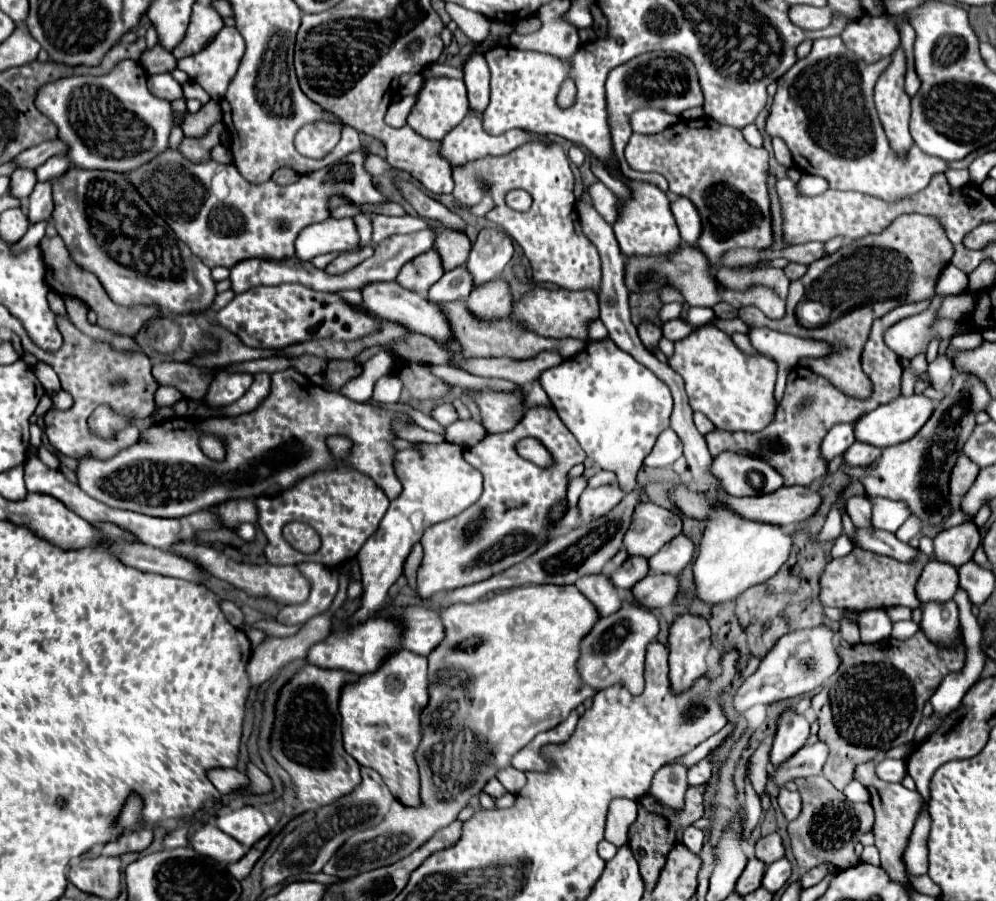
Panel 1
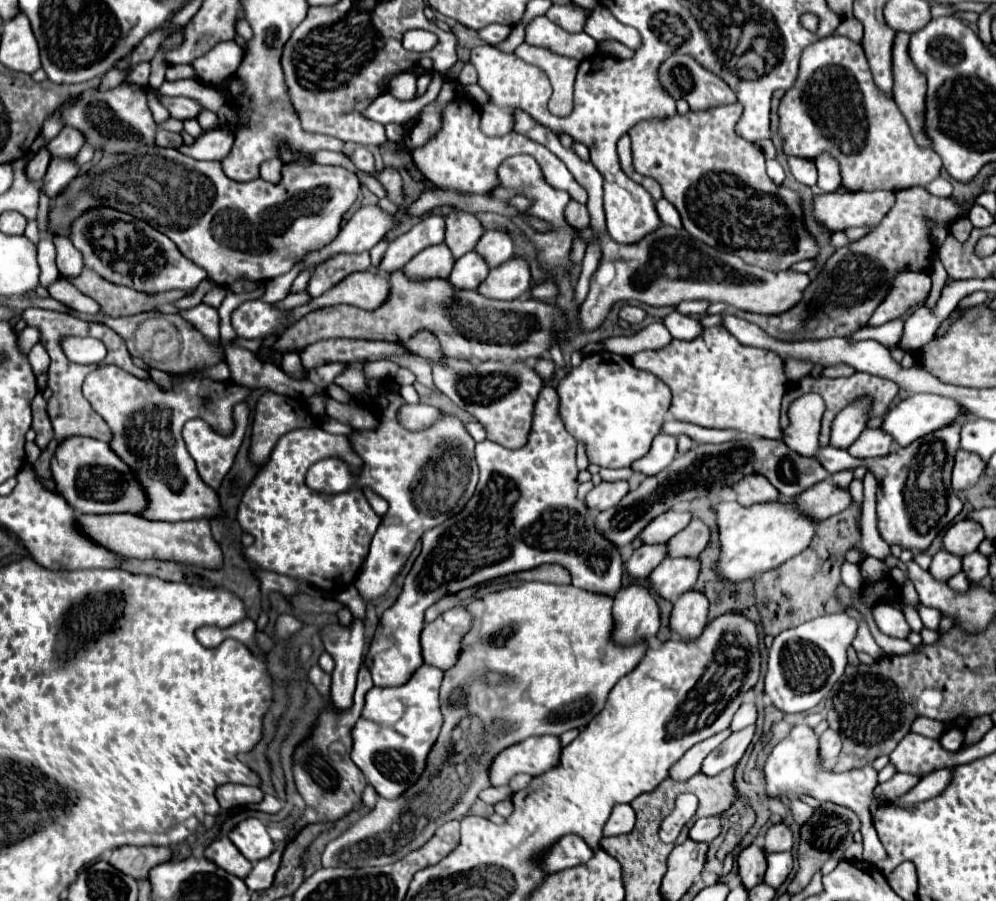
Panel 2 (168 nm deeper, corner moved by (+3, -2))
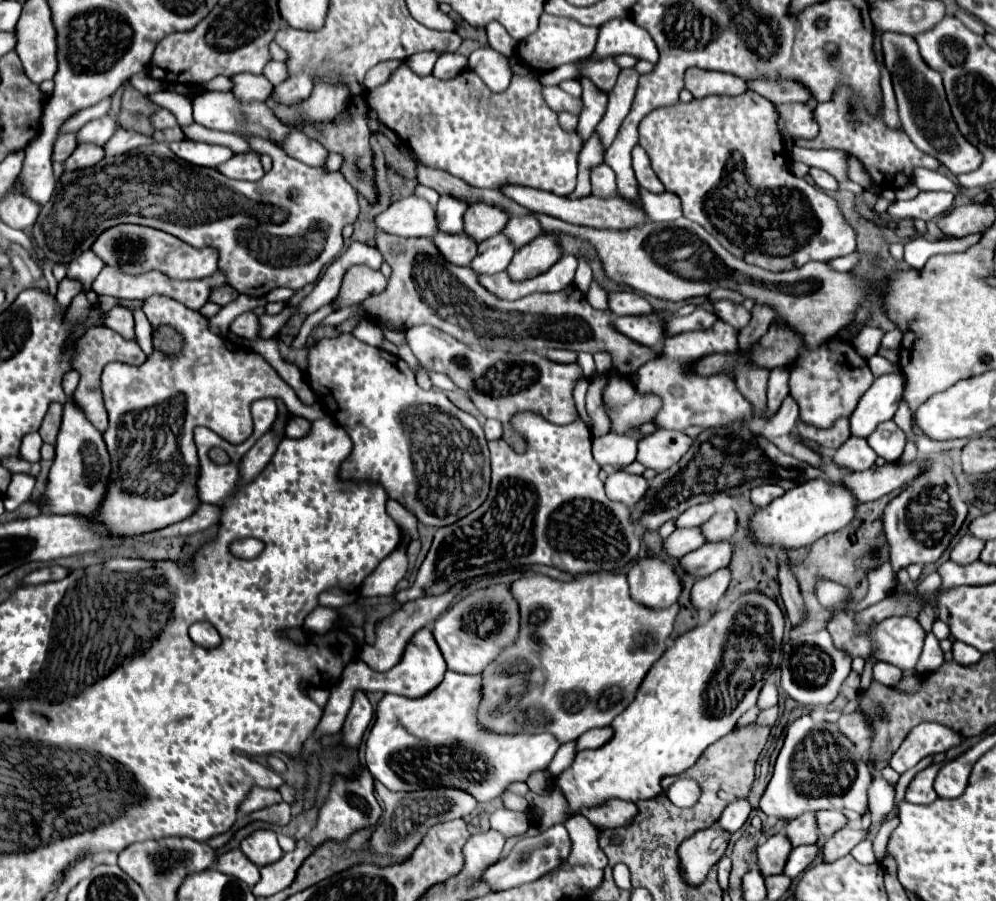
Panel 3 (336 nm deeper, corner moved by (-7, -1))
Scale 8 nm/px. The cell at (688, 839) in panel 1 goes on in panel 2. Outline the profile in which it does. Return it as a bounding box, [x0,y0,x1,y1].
[688,816,722,842]

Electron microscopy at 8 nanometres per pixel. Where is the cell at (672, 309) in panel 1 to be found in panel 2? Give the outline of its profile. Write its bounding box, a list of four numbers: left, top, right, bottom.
[676,302,708,314]

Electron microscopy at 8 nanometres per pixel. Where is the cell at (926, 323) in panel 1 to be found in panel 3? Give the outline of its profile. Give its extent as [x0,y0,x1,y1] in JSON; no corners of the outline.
[854,327,884,359]

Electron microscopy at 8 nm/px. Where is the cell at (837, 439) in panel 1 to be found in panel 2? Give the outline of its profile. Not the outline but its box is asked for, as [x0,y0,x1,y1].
[830,398,870,448]

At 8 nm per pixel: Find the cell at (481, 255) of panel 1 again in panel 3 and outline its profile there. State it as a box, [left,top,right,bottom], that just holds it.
[504,215,544,247]

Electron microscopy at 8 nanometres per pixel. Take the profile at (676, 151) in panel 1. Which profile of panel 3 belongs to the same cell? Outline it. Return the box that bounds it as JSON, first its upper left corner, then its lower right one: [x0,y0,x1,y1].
[638,91,856,271]

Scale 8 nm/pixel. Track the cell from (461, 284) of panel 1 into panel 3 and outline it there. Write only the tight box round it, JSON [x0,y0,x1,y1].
[472,233,516,275]

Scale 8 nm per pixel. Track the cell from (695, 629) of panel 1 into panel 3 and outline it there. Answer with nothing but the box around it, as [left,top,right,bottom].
[692,569,730,609]

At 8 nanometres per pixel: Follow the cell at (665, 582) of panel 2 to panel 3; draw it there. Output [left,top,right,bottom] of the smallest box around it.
[682,541,732,577]

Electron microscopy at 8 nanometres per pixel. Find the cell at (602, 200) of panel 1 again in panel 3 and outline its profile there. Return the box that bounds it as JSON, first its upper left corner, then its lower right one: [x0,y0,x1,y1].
[368,63,584,195]

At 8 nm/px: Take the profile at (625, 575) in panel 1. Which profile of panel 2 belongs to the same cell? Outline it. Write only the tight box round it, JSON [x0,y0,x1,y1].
[624,546,666,578]

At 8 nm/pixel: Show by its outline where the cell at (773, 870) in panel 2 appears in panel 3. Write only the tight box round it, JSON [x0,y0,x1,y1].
[784,845,820,879]

